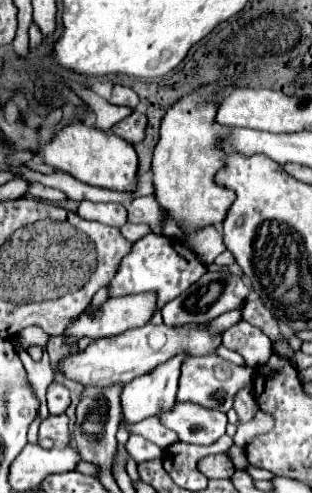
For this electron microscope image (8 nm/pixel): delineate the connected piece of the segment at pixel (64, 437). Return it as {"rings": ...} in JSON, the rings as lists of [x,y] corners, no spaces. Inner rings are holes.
{"rings":[[[66,413],[50,415],[48,419],[44,419],[39,427],[38,437],[40,440],[44,439],[44,437],[50,437],[56,443],[56,447],[68,445],[68,441],[70,441],[68,415]]]}

